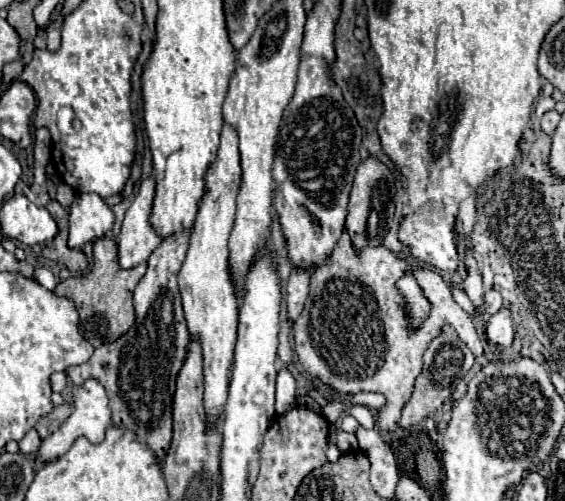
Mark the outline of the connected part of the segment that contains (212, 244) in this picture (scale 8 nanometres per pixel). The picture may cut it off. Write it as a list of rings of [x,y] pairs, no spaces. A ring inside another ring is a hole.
[[[224,124],[216,160],[204,174],[204,196],[200,198],[186,260],[178,274],[182,306],[190,334],[198,336],[204,354],[204,406],[210,420],[216,420],[226,406],[230,368],[236,346],[238,326],[238,286],[230,272],[230,232],[236,218],[236,196],[242,186],[242,166],[238,152],[238,132]]]

